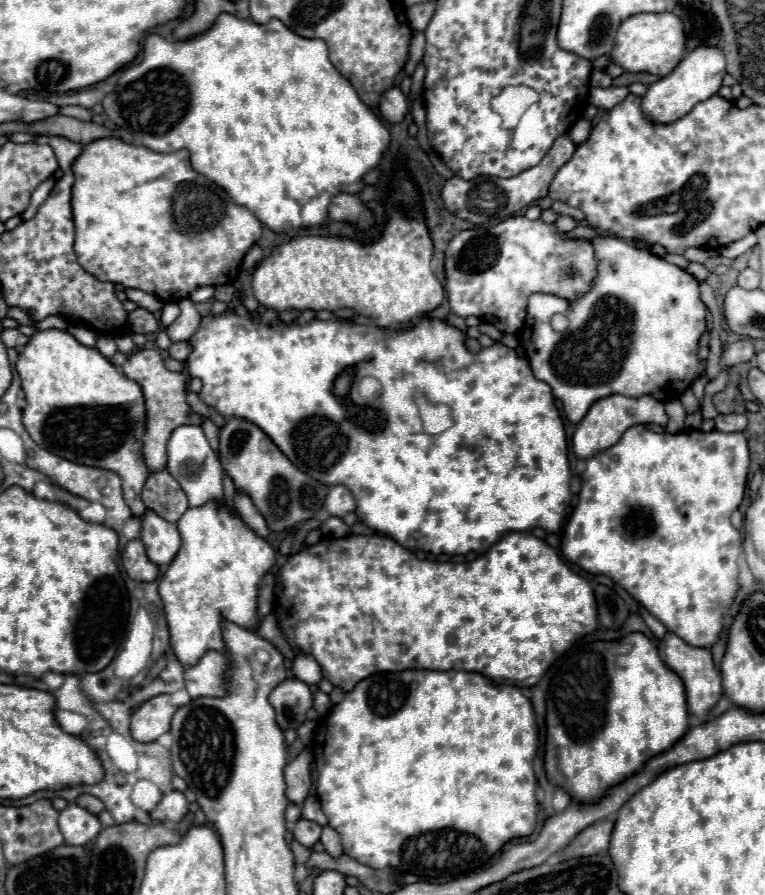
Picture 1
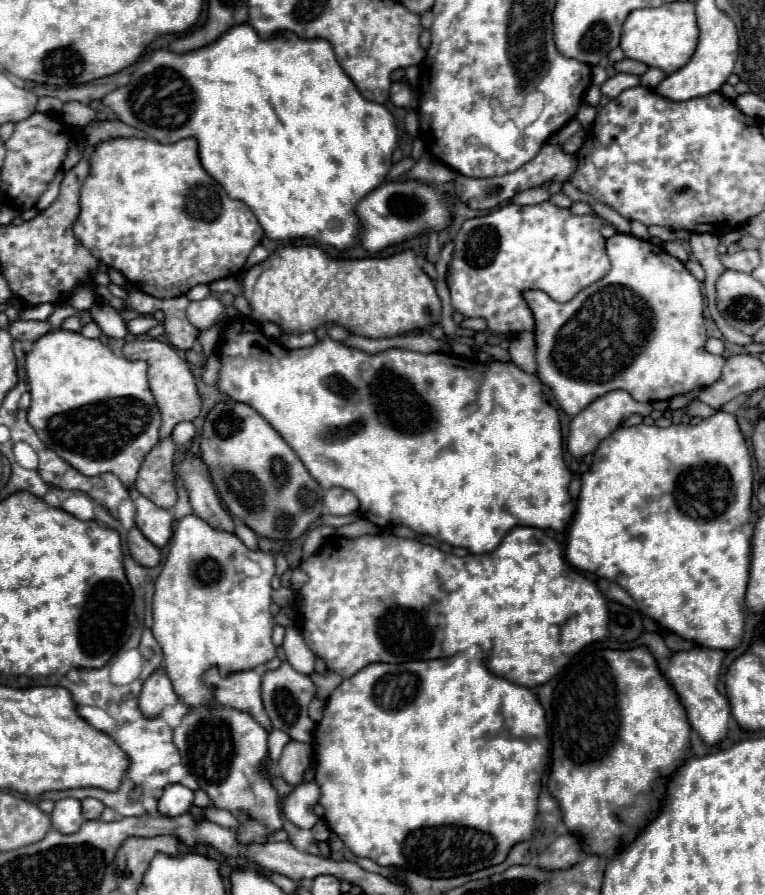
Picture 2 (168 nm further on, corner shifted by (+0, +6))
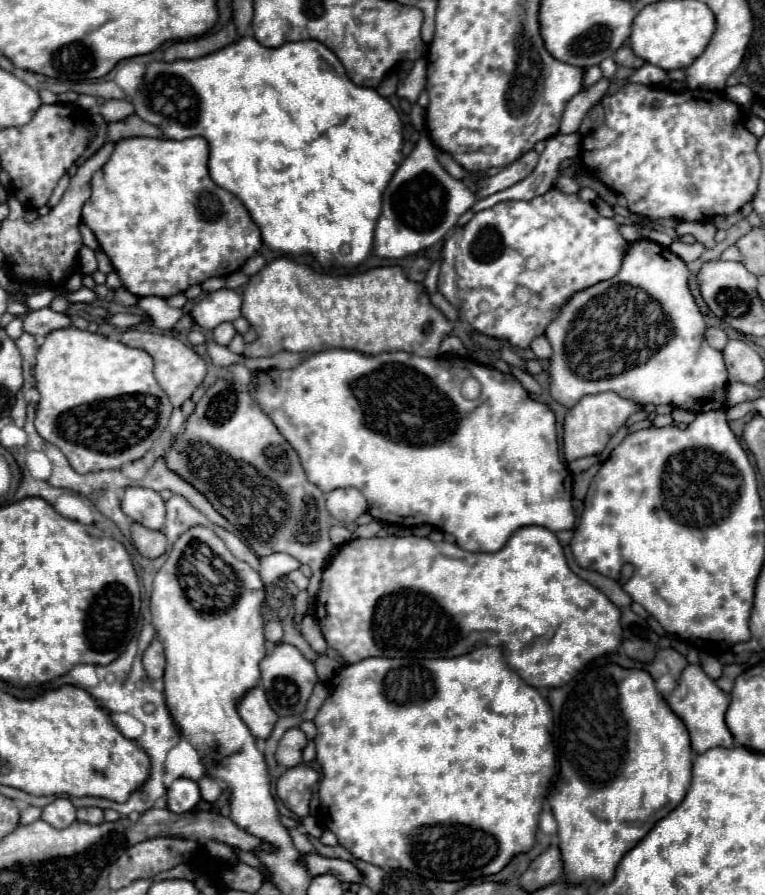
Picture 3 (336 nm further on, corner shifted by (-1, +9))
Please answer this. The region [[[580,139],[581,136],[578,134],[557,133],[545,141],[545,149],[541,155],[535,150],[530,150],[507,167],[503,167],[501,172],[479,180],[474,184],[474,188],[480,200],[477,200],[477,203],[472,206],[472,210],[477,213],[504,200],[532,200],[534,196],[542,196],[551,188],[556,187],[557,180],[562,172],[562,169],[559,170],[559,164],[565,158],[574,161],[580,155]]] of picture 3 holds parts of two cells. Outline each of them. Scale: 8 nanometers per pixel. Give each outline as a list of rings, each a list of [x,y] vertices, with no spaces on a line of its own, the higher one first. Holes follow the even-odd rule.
[[[557,133],[551,136],[545,141],[545,149],[540,155],[537,167],[527,178],[507,190],[477,200],[472,210],[477,213],[504,200],[532,200],[534,196],[542,196],[551,188],[556,187],[562,172],[562,169],[559,170],[559,164],[565,158],[574,161],[580,155],[580,139],[581,136],[578,134]]]
[[[530,150],[507,165],[507,167],[503,167],[501,172],[479,180],[474,184],[478,198],[487,198],[487,196],[492,196],[496,192],[507,190],[507,188],[511,188],[521,182],[521,180],[527,178],[537,167],[539,158],[540,155],[535,150]]]

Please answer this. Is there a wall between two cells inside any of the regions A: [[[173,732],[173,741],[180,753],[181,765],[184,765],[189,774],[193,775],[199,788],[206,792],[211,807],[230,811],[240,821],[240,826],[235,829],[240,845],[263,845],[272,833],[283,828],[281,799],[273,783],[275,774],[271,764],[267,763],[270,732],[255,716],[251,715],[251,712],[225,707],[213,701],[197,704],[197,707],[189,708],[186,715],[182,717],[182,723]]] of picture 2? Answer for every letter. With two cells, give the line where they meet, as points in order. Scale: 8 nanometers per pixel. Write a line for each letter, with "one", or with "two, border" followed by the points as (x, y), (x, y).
A: one

